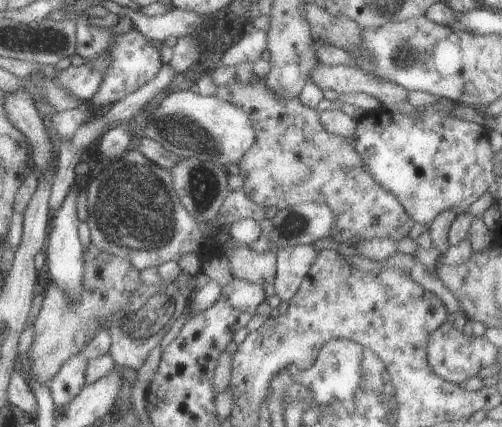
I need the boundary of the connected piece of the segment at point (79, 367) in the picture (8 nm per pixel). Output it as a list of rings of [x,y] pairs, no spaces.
[[[81,352],[71,356],[46,385],[54,407],[69,403],[85,386],[86,361]]]

